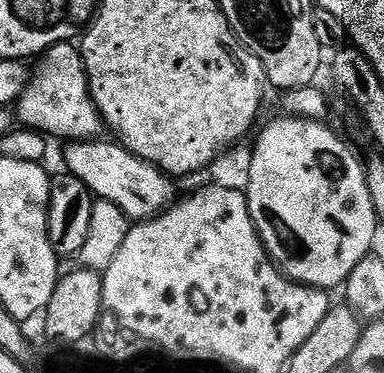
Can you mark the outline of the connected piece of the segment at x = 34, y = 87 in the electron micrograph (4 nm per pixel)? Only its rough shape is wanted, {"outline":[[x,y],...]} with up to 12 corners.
{"outline":[[46,49],[17,123],[61,142],[99,139],[81,51]]}

